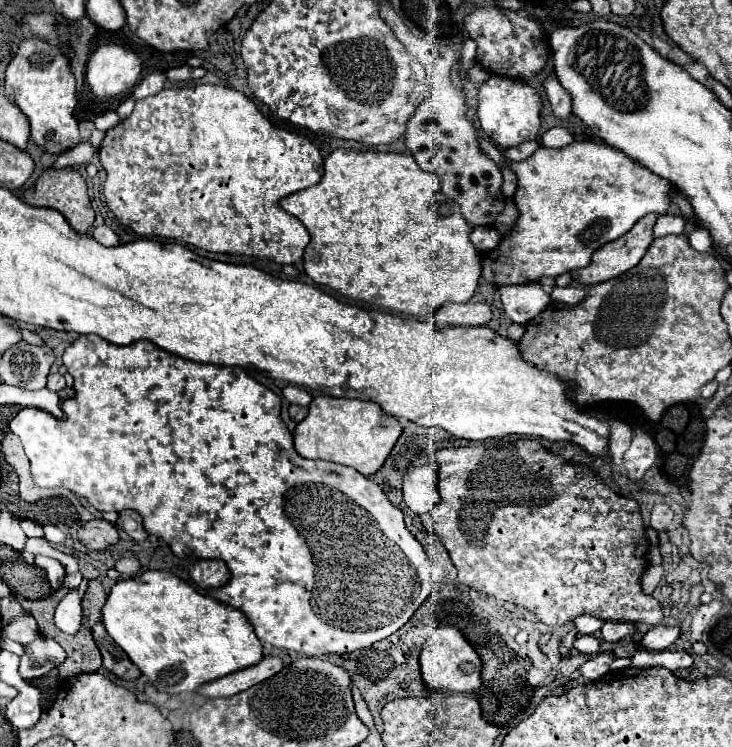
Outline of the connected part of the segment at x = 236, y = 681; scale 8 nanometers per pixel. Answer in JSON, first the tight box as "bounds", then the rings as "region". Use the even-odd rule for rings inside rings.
{"bounds":[197,657,283,697],"region":[[[263,657],[263,661],[259,661],[257,665],[251,665],[249,669],[229,673],[221,679],[215,679],[215,681],[199,687],[197,693],[205,695],[205,697],[231,697],[239,691],[245,691],[245,689],[273,677],[281,669],[283,669],[283,661],[279,657]]]}

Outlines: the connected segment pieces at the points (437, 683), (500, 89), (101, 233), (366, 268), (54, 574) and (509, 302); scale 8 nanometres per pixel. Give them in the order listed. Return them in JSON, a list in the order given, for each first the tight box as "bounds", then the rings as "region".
[{"bounds":[419,627,481,693],"region":[[[439,627],[425,641],[419,655],[421,673],[427,689],[443,693],[477,693],[481,689],[481,659],[455,627]]]},{"bounds":[477,75,541,149],"region":[[[491,75],[489,81],[485,81],[477,93],[479,97],[479,107],[477,107],[477,117],[479,123],[483,127],[483,131],[487,133],[487,137],[501,145],[503,149],[519,145],[523,141],[535,139],[539,135],[539,127],[541,127],[541,97],[539,93],[517,79],[507,79],[507,77],[497,77]]]},{"bounds":[93,225,119,247],"region":[[[101,225],[101,227],[93,229],[93,239],[99,241],[101,245],[105,245],[105,247],[119,245],[119,235],[113,229],[109,229],[107,225]]]},{"bounds":[279,149,481,317],"region":[[[335,149],[327,159],[325,159],[325,173],[321,177],[321,181],[305,191],[297,191],[293,195],[287,195],[285,199],[279,201],[281,209],[287,211],[289,215],[297,217],[305,229],[311,235],[311,241],[303,253],[303,261],[305,261],[305,273],[319,285],[327,285],[335,291],[339,291],[345,297],[351,297],[355,301],[367,301],[379,307],[387,307],[391,311],[397,313],[405,313],[405,315],[413,315],[413,317],[427,317],[433,315],[443,303],[451,301],[451,303],[465,303],[473,297],[477,285],[479,285],[479,277],[481,277],[481,255],[479,251],[471,245],[469,241],[469,233],[471,227],[467,225],[467,221],[463,219],[459,205],[447,201],[447,197],[441,195],[441,187],[439,187],[439,177],[435,173],[427,173],[423,169],[419,169],[419,165],[415,163],[415,159],[409,153],[379,153],[379,151],[353,151],[353,149]]]},{"bounds":[41,559,65,591],"region":[[[41,559],[41,561],[45,561],[45,567],[49,569],[49,571],[47,571],[47,581],[49,581],[51,589],[53,589],[53,591],[61,589],[61,587],[63,587],[63,577],[65,577],[63,565],[61,565],[59,561],[55,561],[55,559]]]},{"bounds":[499,283,551,323],"region":[[[529,283],[527,287],[507,285],[501,287],[499,293],[503,295],[505,311],[515,323],[531,321],[551,303],[551,297],[539,287],[539,283]]]}]

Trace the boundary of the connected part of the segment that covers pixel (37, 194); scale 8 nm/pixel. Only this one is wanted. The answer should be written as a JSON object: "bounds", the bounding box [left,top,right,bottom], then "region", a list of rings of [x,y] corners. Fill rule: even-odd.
{"bounds":[23,169,95,233],"region":[[[45,169],[41,173],[41,177],[35,181],[35,185],[23,193],[23,201],[33,207],[57,209],[59,213],[63,213],[63,217],[69,221],[69,225],[79,233],[87,233],[95,221],[95,213],[91,209],[89,195],[87,195],[87,183],[81,177],[81,173],[75,169],[61,169],[61,171]]]}

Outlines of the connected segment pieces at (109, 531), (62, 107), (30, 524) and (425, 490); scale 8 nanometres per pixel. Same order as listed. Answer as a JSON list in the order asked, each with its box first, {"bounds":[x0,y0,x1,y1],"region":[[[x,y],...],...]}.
[{"bounds":[77,519,119,551],"region":[[[91,519],[79,529],[77,537],[91,551],[103,551],[119,541],[119,533],[115,525],[105,519]]]},{"bounds":[5,37,81,155],"region":[[[37,37],[21,41],[17,55],[7,65],[5,95],[11,97],[19,105],[19,109],[23,109],[23,113],[29,117],[31,139],[39,147],[59,155],[81,141],[77,119],[73,117],[73,109],[77,107],[77,95],[71,65],[67,57],[47,41]]]},{"bounds":[21,519,43,537],"region":[[[21,519],[21,527],[25,531],[27,537],[43,537],[43,529],[39,523],[31,521],[31,519]]]},{"bounds":[403,463,439,513],"region":[[[427,463],[423,467],[413,467],[403,477],[403,499],[407,507],[417,513],[429,513],[439,501],[439,477],[437,463]]]}]

